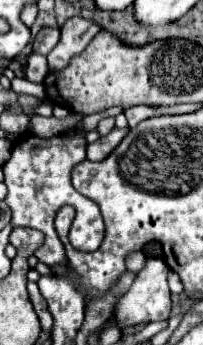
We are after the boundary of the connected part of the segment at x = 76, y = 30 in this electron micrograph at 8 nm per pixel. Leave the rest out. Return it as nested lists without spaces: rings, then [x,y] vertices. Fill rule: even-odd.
[[[81,16],[69,18],[61,26],[61,40],[59,40],[59,44],[47,56],[49,70],[55,72],[57,68],[65,68],[65,64],[69,64],[69,60],[75,54],[83,52],[83,48],[93,40],[93,36],[97,32],[101,32],[101,26],[97,22],[81,18]]]

